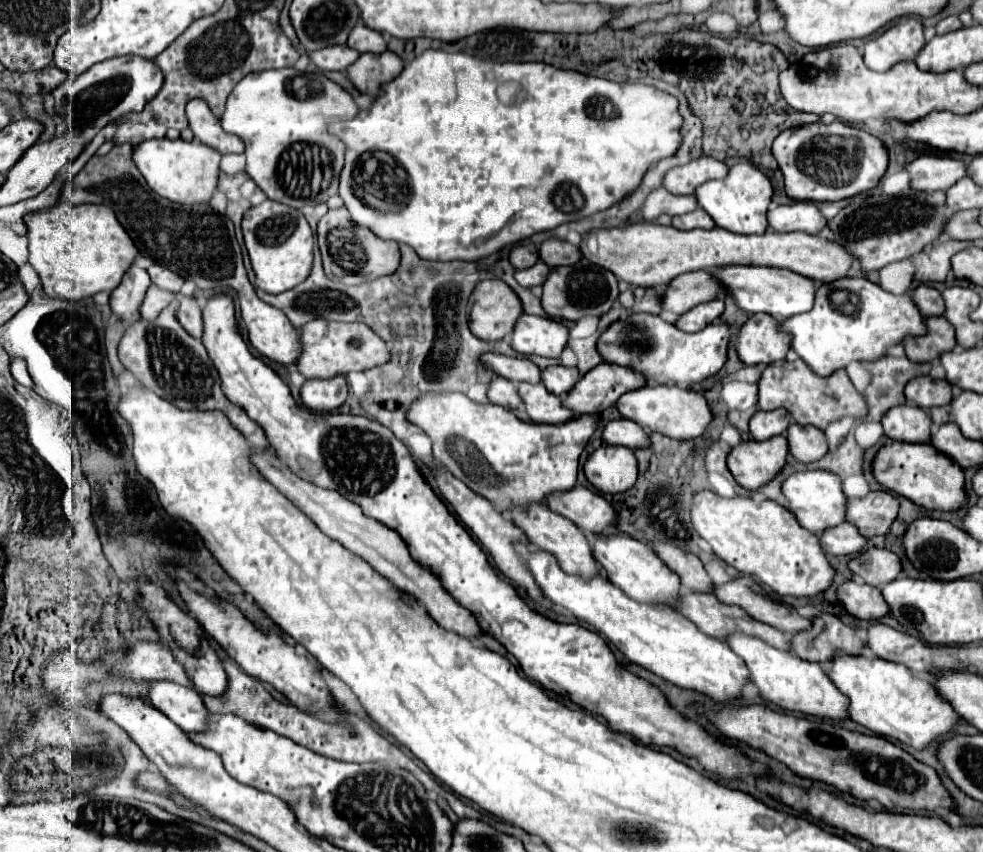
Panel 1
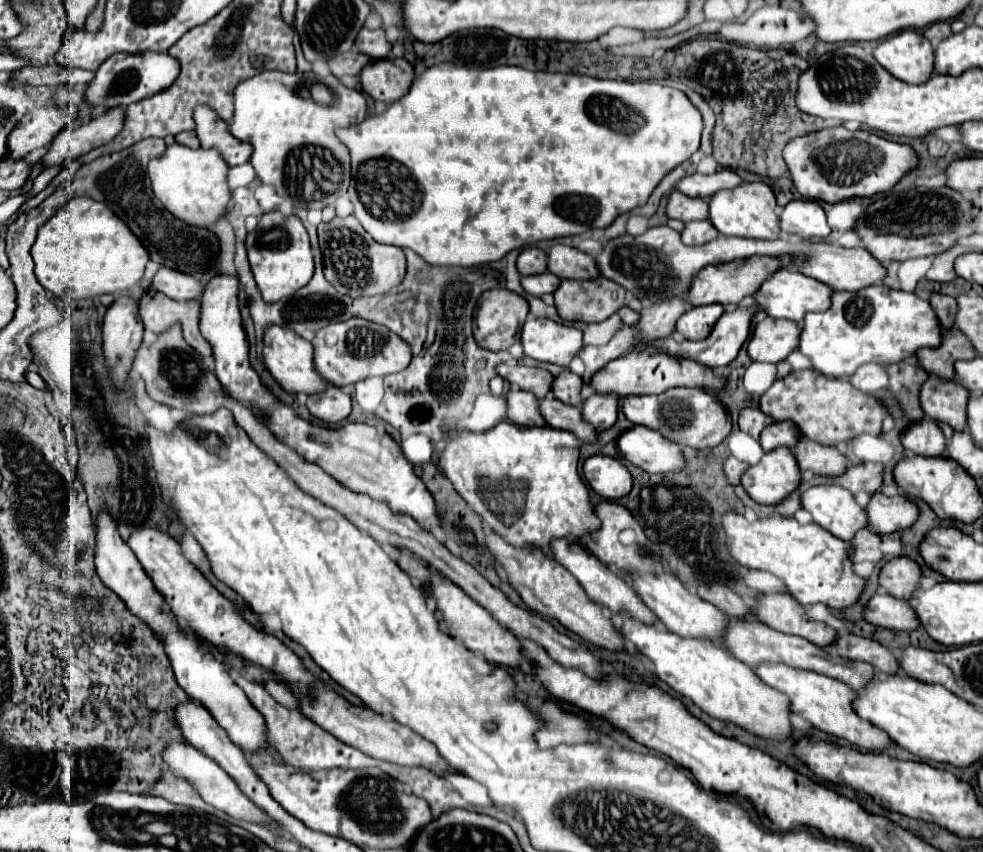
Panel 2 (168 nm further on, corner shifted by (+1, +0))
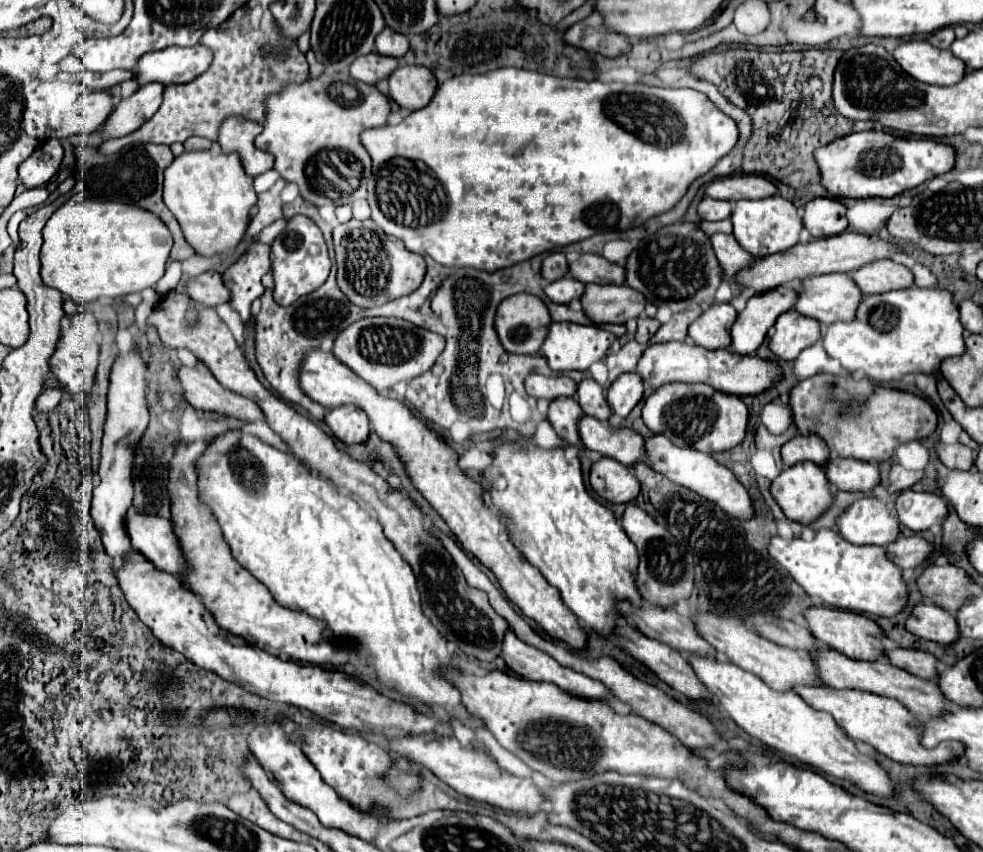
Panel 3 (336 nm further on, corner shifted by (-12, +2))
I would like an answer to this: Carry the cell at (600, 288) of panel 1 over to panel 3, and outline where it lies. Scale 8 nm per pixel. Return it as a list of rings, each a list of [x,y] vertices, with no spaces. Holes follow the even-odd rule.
[[[588,284],[580,302],[594,324],[626,324],[628,320],[638,318],[646,306],[646,298],[640,292],[616,284]]]

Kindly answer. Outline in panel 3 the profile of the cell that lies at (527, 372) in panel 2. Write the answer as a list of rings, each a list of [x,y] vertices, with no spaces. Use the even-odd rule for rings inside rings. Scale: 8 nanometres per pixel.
[[[532,374],[526,378],[526,392],[532,398],[544,398],[548,402],[556,398],[568,398],[576,396],[576,382],[568,376],[542,376],[542,374]]]

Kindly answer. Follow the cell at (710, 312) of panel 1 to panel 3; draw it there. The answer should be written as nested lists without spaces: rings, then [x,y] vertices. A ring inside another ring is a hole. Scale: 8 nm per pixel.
[[[712,304],[696,322],[690,324],[688,334],[694,342],[708,350],[728,348],[732,342],[730,328],[736,320],[736,310],[732,304]]]

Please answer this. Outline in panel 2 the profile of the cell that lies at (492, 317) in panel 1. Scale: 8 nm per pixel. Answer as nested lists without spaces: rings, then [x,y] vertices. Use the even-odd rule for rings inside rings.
[[[493,288],[481,294],[479,308],[475,312],[475,340],[485,350],[505,350],[519,338],[519,330],[529,314],[529,304],[523,296],[507,290],[507,288]]]

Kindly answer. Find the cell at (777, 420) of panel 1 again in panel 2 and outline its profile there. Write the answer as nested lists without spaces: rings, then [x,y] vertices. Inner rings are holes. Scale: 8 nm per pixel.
[[[773,422],[763,428],[761,432],[761,446],[765,452],[777,448],[777,446],[787,446],[793,448],[795,442],[799,440],[799,430],[793,422]]]

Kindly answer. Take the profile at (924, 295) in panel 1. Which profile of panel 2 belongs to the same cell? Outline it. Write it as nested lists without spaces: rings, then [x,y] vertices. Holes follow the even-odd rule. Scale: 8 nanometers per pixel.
[[[933,292],[929,298],[939,322],[943,328],[953,328],[955,324],[955,312],[957,312],[957,302],[953,296],[945,296],[945,294],[937,294]]]

